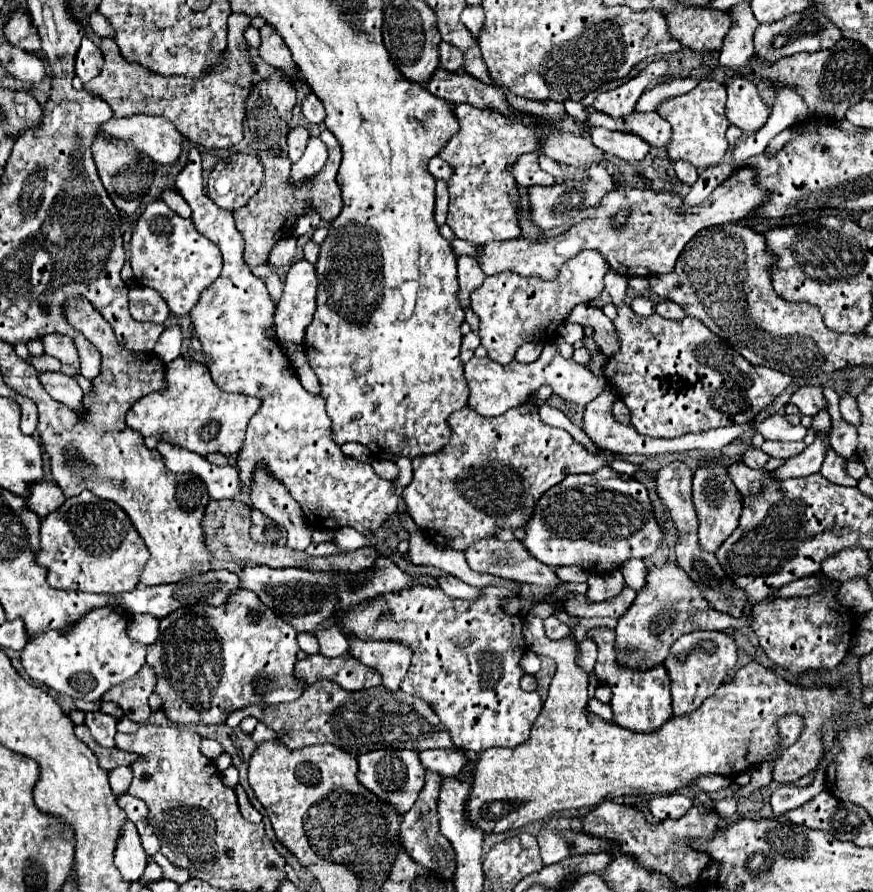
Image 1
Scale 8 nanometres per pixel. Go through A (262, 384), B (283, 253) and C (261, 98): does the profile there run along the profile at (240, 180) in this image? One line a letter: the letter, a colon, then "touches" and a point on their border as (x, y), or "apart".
A: touches (212, 200)
B: apart
C: touches (259, 185)

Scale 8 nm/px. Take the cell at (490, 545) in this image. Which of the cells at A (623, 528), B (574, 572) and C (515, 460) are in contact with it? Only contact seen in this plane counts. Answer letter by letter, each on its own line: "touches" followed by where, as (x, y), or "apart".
A: touches (535, 557)
B: touches (558, 576)
C: touches (477, 541)

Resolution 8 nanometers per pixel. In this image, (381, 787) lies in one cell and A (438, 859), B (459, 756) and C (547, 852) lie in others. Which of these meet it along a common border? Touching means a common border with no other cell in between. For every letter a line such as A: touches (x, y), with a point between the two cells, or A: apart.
A: touches (418, 794)
B: touches (421, 761)
C: apart

